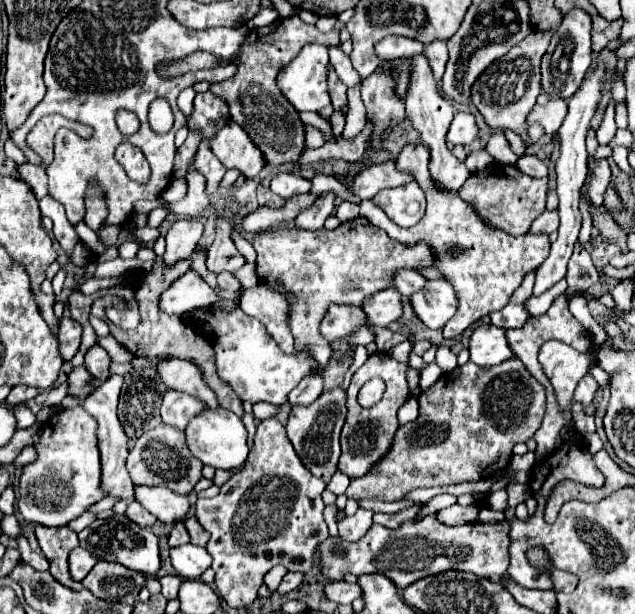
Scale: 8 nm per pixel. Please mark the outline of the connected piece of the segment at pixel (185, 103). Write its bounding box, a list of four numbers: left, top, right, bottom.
[178,88,196,118]

